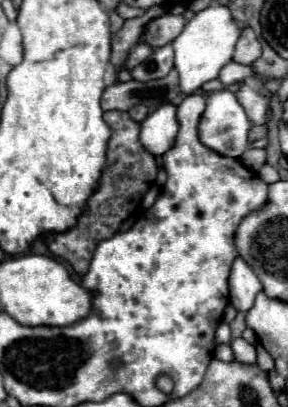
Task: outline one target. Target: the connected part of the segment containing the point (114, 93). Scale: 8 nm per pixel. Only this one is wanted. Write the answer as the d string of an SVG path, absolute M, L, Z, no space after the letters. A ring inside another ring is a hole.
M171 69L171 73L163 79L149 81L149 83L115 83L105 89L101 107L103 111L129 111L133 105L147 105L147 107L159 107L163 103L173 101L173 95L179 95L179 77L177 71Z

